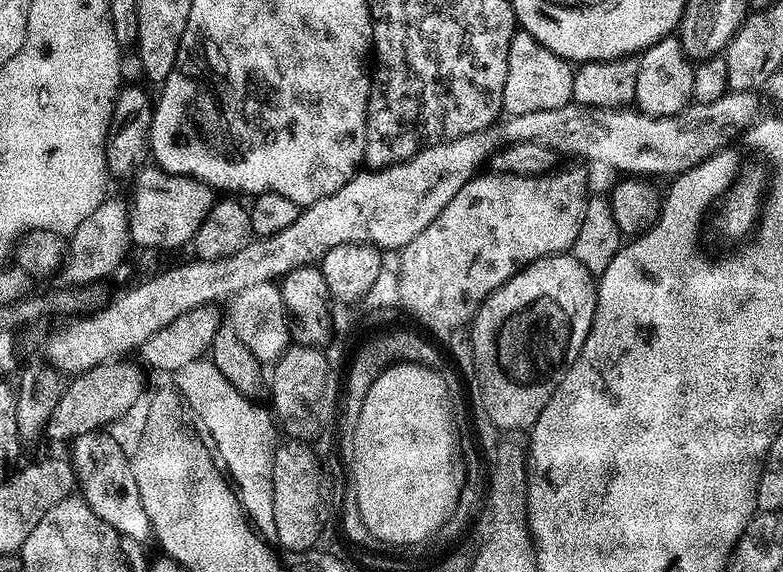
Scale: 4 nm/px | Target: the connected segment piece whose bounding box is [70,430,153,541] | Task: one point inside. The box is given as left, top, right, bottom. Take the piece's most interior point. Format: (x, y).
(104, 471)

